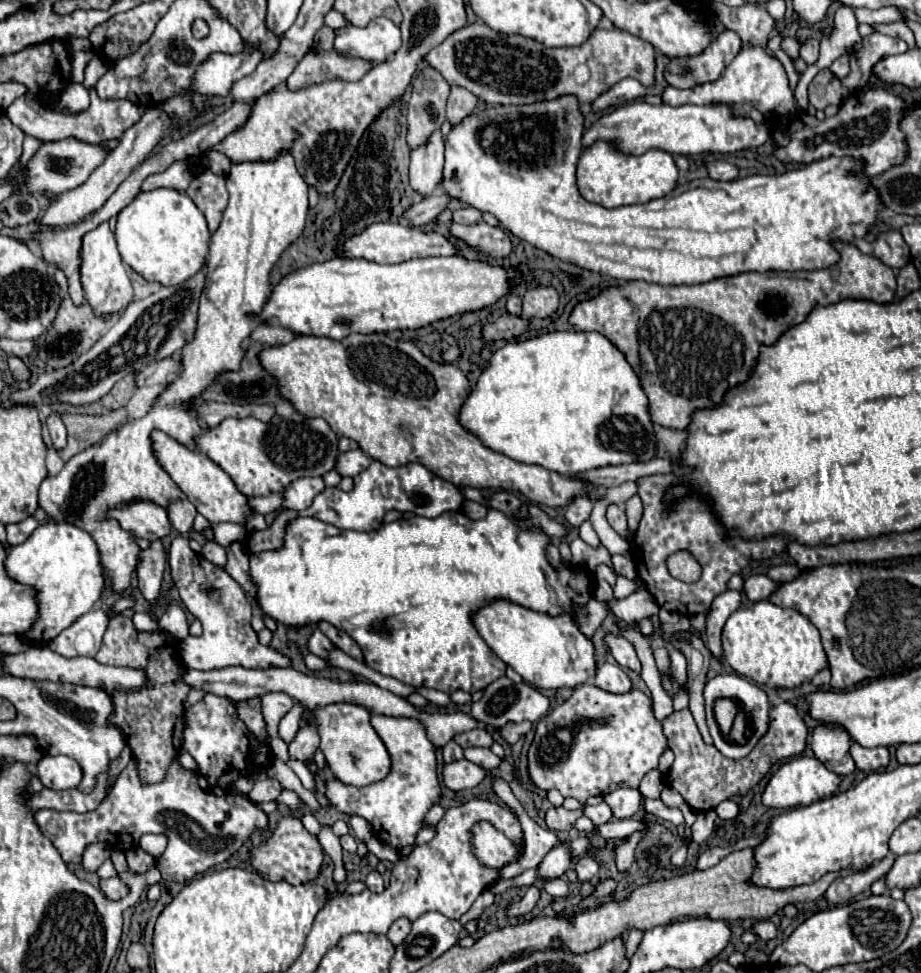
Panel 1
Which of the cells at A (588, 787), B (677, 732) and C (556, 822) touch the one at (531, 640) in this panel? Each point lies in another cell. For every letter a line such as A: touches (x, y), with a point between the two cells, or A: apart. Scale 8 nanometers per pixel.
A: touches (581, 683)
B: apart
C: apart

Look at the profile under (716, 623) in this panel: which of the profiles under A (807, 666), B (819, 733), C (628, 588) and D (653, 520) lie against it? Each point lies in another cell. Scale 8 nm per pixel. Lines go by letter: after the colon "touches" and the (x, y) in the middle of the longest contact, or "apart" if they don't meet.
A: touches (722, 629)
B: apart
C: apart
D: touches (716, 597)

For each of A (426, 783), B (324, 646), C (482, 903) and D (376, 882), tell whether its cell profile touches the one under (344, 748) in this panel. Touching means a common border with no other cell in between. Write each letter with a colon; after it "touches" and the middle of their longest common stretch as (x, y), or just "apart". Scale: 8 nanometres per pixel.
A: touches (388, 753)
B: apart
C: apart
D: apart

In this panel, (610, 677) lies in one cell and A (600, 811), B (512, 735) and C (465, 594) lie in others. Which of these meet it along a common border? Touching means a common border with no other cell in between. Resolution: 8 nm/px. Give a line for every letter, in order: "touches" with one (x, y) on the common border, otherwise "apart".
A: apart
B: apart
C: apart

